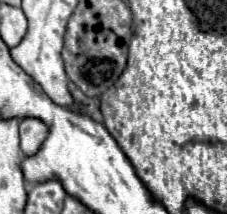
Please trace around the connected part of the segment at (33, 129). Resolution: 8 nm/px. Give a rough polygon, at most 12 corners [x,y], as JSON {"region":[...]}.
{"region":[[40,120],[20,122],[20,148],[32,156],[46,138]]}

